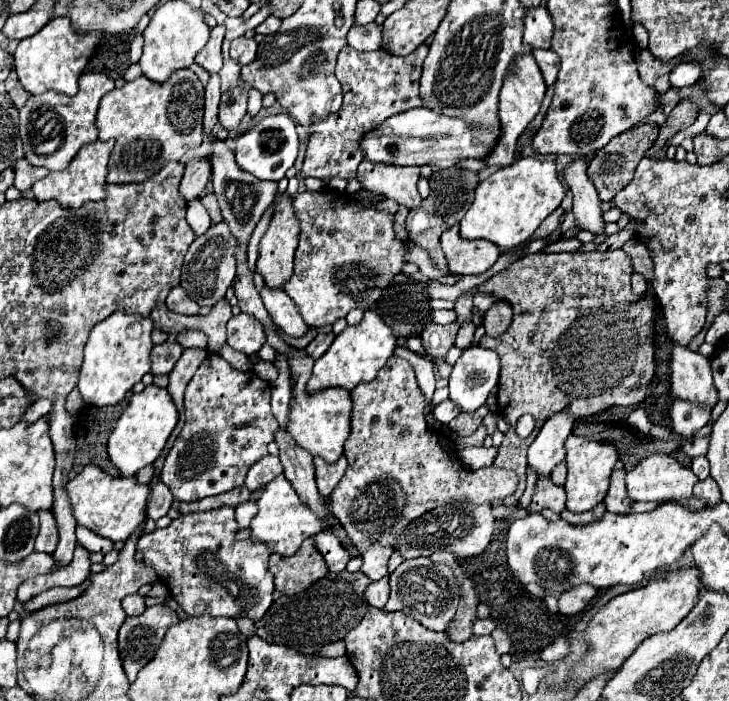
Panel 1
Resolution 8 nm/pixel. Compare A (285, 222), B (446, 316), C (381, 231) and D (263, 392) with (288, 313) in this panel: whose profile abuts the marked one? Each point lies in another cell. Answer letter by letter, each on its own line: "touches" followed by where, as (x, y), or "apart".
A: touches (272, 287)
B: apart
C: touches (295, 306)
D: apart

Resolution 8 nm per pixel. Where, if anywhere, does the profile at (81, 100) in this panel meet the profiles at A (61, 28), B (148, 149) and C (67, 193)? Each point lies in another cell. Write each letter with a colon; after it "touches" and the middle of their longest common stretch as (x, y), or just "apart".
A: touches (60, 92)
B: touches (97, 111)
C: touches (74, 156)

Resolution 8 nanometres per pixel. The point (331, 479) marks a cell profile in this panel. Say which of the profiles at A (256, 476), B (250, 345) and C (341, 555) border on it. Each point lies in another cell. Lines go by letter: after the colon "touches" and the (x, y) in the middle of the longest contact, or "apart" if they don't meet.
A: apart
B: apart
C: apart

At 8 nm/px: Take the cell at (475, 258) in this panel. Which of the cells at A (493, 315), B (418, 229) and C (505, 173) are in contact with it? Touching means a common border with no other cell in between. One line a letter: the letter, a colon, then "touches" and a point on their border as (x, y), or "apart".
A: apart
B: touches (442, 248)
C: touches (479, 239)

